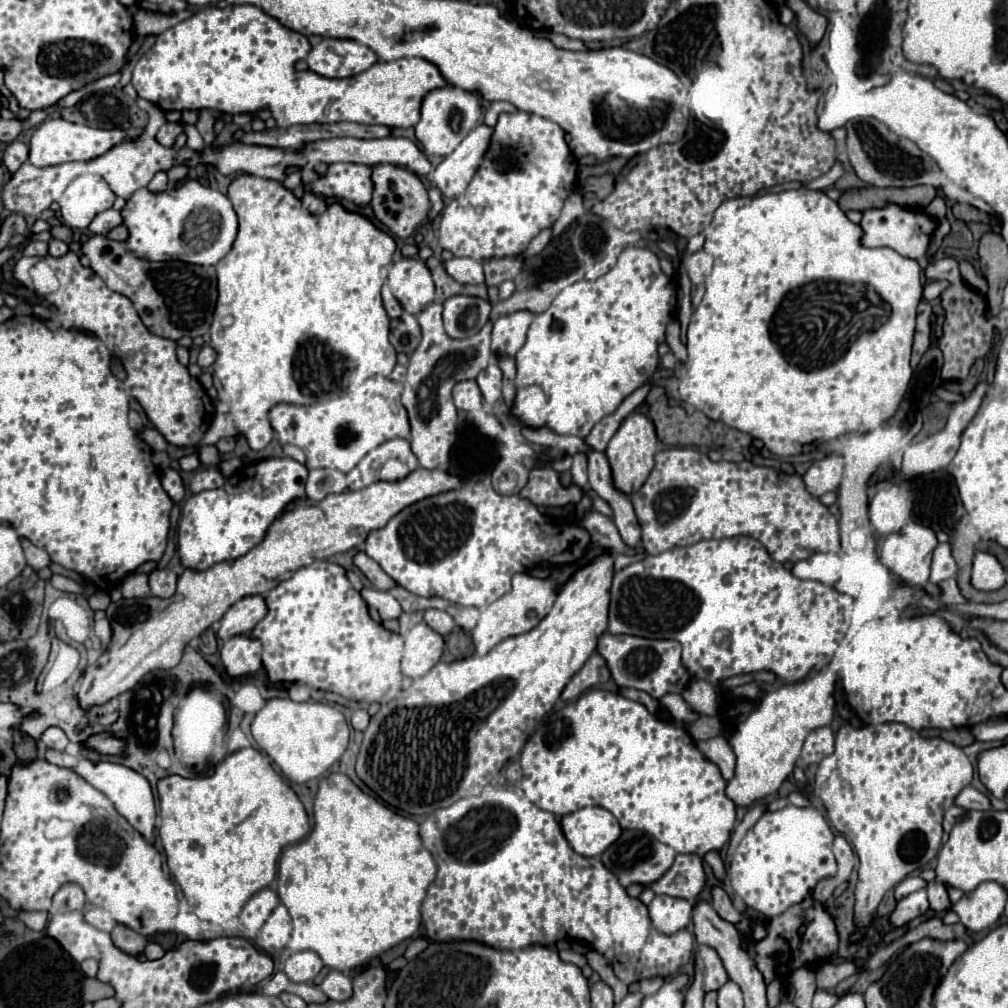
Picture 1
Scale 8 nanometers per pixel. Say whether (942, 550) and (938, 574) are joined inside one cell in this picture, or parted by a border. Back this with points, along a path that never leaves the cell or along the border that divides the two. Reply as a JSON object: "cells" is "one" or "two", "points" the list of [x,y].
{"cells":"one","points":[[939,562]]}

